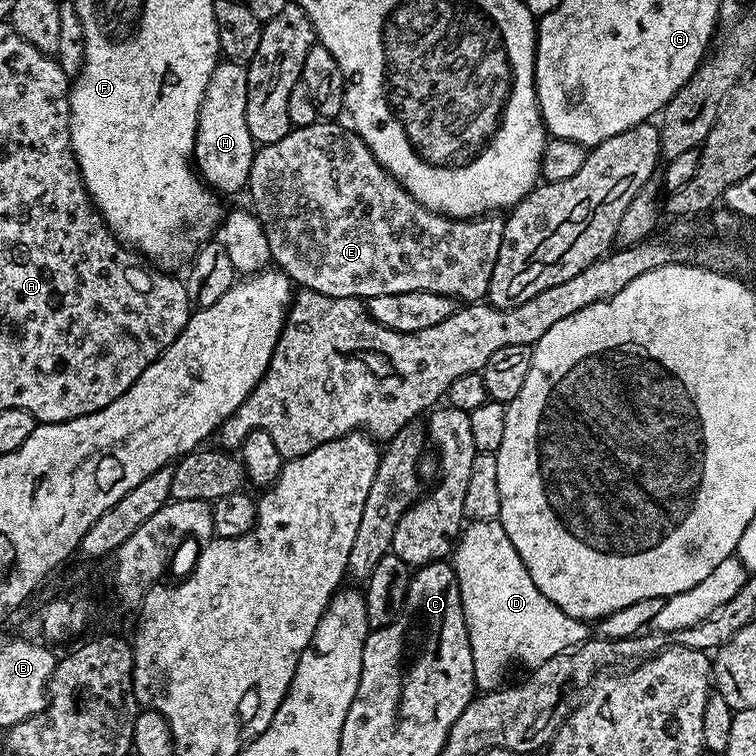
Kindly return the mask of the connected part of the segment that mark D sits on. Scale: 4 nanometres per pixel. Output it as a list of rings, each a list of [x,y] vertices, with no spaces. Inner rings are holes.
[[[499,519],[471,521],[461,531],[450,563],[456,571],[477,689],[501,687],[504,672],[500,668],[511,660],[535,666],[581,643],[582,636],[576,633],[582,628],[581,621],[558,610],[558,606],[534,586],[530,570],[526,570],[522,558],[518,558],[518,550],[514,550],[514,542],[506,538]]]

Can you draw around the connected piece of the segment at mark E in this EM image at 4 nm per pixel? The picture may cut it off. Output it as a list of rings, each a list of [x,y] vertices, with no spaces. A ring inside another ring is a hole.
[[[317,122],[310,126],[293,128],[286,138],[278,138],[278,142],[266,144],[256,149],[256,156],[250,166],[250,178],[246,189],[252,195],[251,211],[255,212],[260,223],[264,225],[264,233],[270,242],[272,264],[284,272],[293,285],[309,288],[318,294],[326,294],[330,298],[367,298],[378,294],[406,294],[407,292],[433,292],[443,296],[451,296],[460,302],[480,302],[487,297],[490,286],[490,274],[494,274],[494,262],[498,262],[498,250],[502,250],[502,234],[504,220],[496,214],[485,214],[471,218],[445,216],[425,204],[420,204],[400,185],[393,176],[374,158],[374,154],[366,146],[366,142],[351,127],[336,124],[340,122]]]

